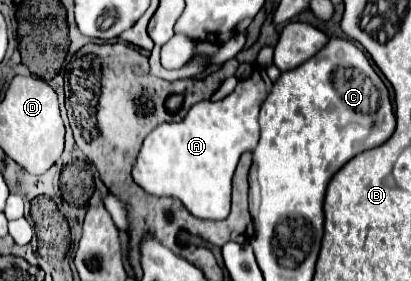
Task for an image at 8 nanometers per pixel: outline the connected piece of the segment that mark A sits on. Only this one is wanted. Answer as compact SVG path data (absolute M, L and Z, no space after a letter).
M255 67L249 79L241 79L231 95L221 101L203 101L191 107L189 115L181 123L163 123L153 129L137 157L133 167L133 179L151 195L167 195L183 201L183 205L201 219L225 219L231 207L231 177L241 153L253 151L259 141L259 109L269 95L271 81L263 67Z

